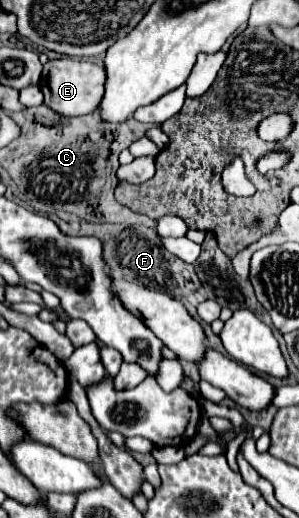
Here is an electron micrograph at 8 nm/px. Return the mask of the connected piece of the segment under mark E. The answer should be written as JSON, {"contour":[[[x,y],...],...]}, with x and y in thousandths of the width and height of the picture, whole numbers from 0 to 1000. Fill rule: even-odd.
{"contour":[[[181,114],[147,125],[147,145],[134,153],[134,172],[147,180],[147,203],[207,226],[294,222],[328,210],[348,183],[348,129],[308,118],[261,114]]]}

